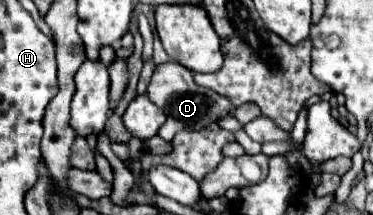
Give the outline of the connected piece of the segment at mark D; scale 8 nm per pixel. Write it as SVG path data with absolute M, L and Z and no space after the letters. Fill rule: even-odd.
M164 62L154 68L154 74L148 82L148 98L166 114L166 122L158 132L158 136L164 140L172 140L180 130L202 130L204 126L216 122L220 116L228 114L232 108L232 104L218 96L214 90L198 86L192 78L192 72L182 68L178 62Z

